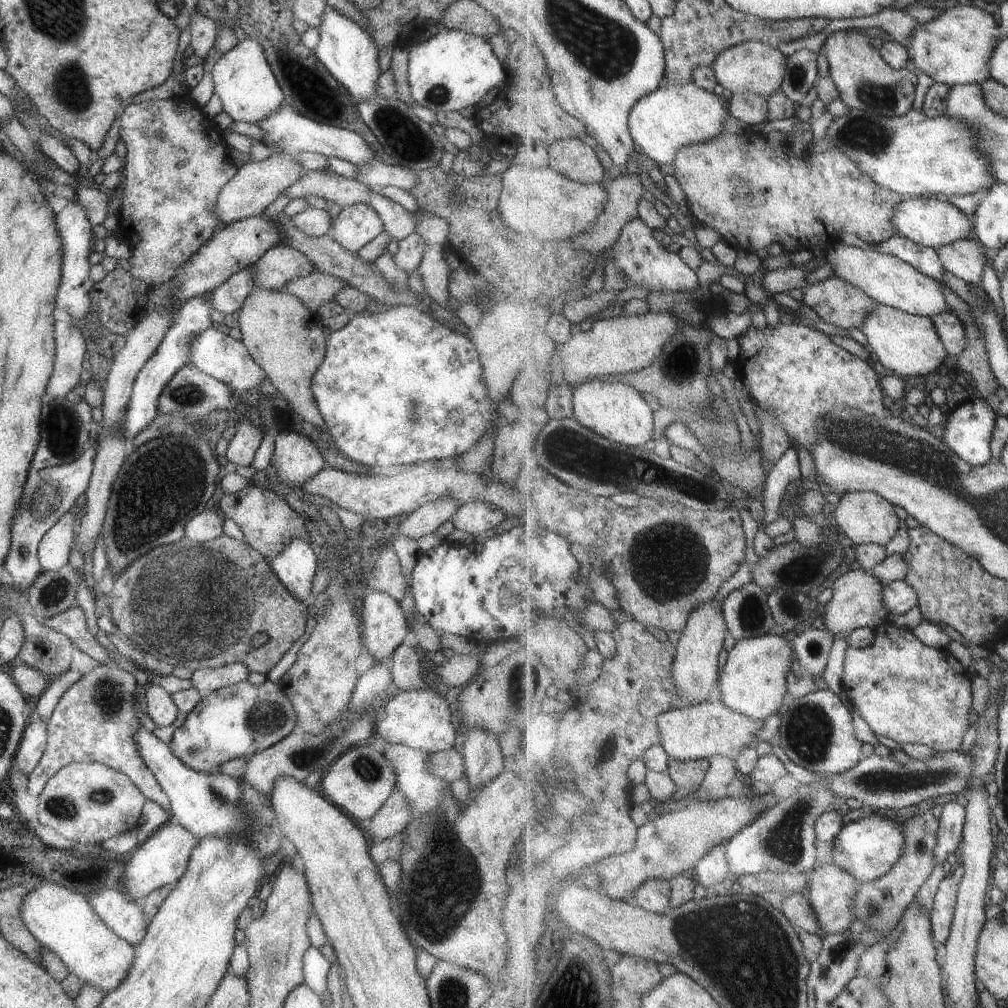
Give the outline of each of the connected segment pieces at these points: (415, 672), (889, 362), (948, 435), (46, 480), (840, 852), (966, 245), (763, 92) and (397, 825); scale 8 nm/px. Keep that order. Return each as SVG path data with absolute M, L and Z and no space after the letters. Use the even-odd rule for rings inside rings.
M398 644L389 656L390 673L396 688L401 691L426 687L421 679L420 652L407 644Z
M879 304L868 314L861 330L868 340L868 349L885 368L899 377L926 376L945 366L948 349L940 337L931 317L912 315L904 310Z
M981 396L977 399L970 398L956 407L948 420L944 420L943 441L965 462L980 467L993 459L992 440L997 423L997 414L986 399Z
M98 432L96 439L90 439L89 446L73 462L29 472L25 486L23 486L23 494L17 504L17 510L11 518L10 547L2 564L2 569L10 574L12 584L16 589L25 590L34 581L41 571L36 555L41 537L63 514L74 511L77 496L84 494L96 453L94 443L98 445Z
M843 810L827 811L820 816L816 824L816 835L819 840L835 842L828 849L828 860L844 868L860 883L868 883L883 878L901 860L908 847L906 828L903 823L883 816L872 815L856 822L843 824Z
M978 238L961 239L938 248L936 251L947 271L951 271L969 284L981 287L986 262L984 247Z
M747 41L724 50L717 57L713 70L716 72L720 87L729 89L733 94L753 91L767 99L773 93L782 90L788 66L788 57L779 49L761 41Z
M394 790L377 809L376 814L369 819L367 832L375 840L382 841L403 832L410 820L410 811L405 797L399 791Z

